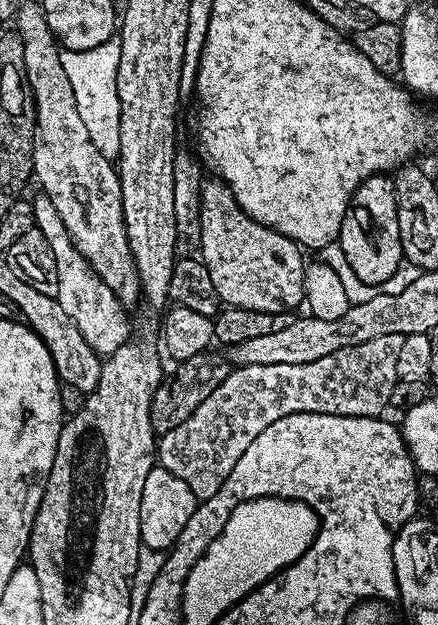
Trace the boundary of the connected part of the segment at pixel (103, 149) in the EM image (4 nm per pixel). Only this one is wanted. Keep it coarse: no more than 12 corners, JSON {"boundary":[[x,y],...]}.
{"boundary":[[118,38],[60,50],[89,141],[119,158]]}

